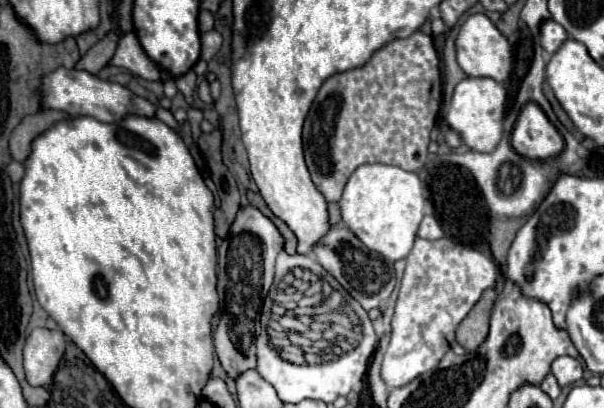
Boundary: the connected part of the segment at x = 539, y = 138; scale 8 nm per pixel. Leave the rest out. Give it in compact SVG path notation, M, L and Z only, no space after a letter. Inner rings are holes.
M527 103L517 117L511 145L527 159L548 159L563 150L564 139L537 103Z

